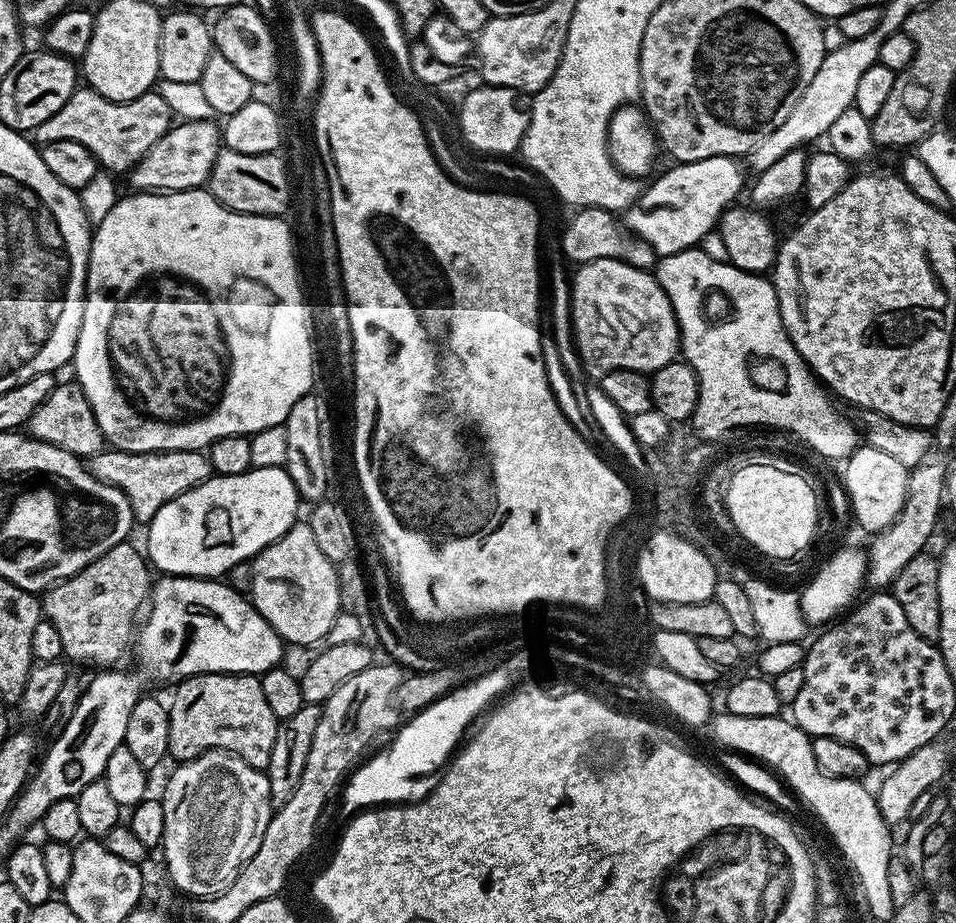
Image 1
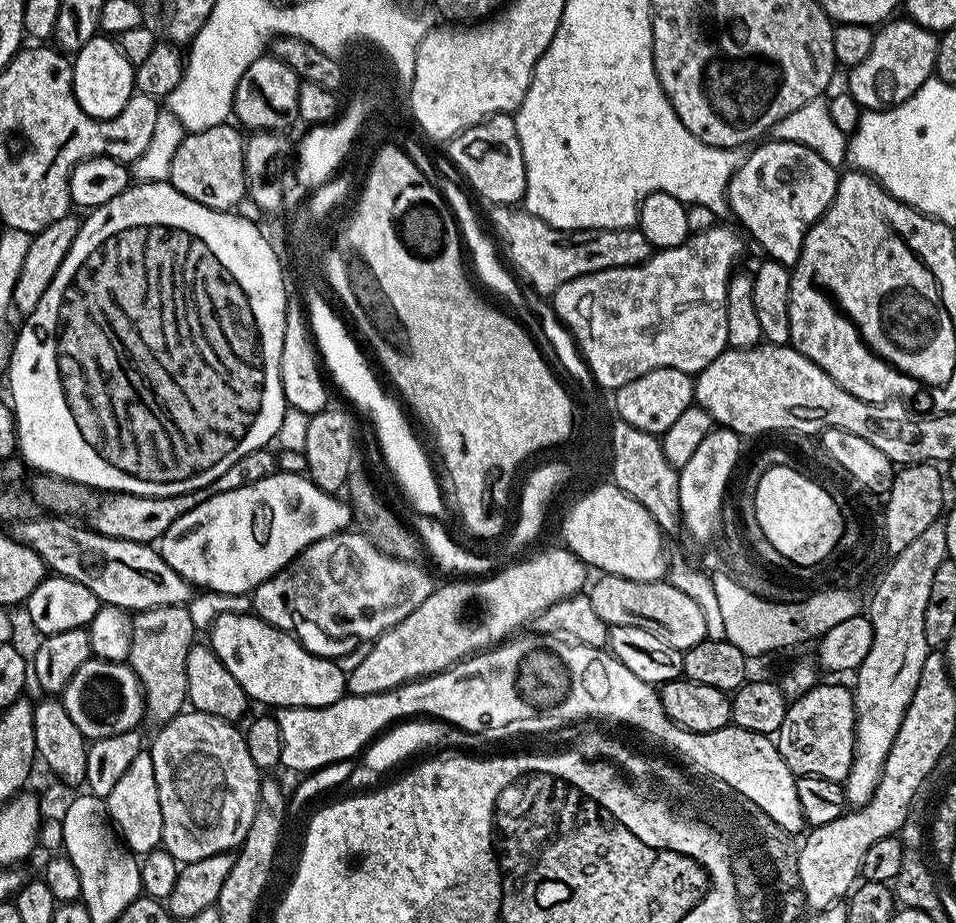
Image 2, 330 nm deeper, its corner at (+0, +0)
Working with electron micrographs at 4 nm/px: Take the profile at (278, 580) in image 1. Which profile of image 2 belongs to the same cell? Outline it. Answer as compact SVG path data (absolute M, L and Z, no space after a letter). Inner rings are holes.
M359 530L336 532L303 548L285 568L256 587L250 596L251 611L267 624L292 633L307 652L337 658L354 650L360 640L375 641L376 637L395 628L398 622L414 614L414 610L426 602L432 593L434 581L422 565L386 554Z

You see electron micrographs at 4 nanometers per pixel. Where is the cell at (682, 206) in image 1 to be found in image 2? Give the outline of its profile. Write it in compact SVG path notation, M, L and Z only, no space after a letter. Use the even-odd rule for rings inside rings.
M772 138L764 143L756 146L761 148L753 147L753 152L736 167L728 183L726 204L736 215L735 223L756 239L767 259L795 266L804 235L822 218L834 198L838 172L822 154L814 154L814 150L798 142Z

